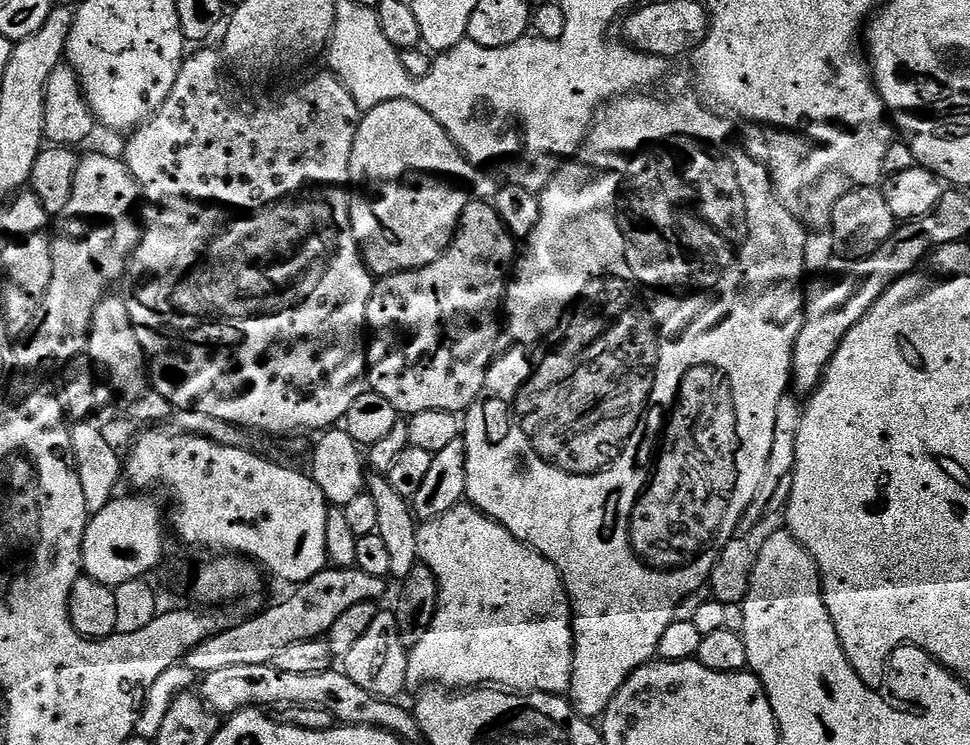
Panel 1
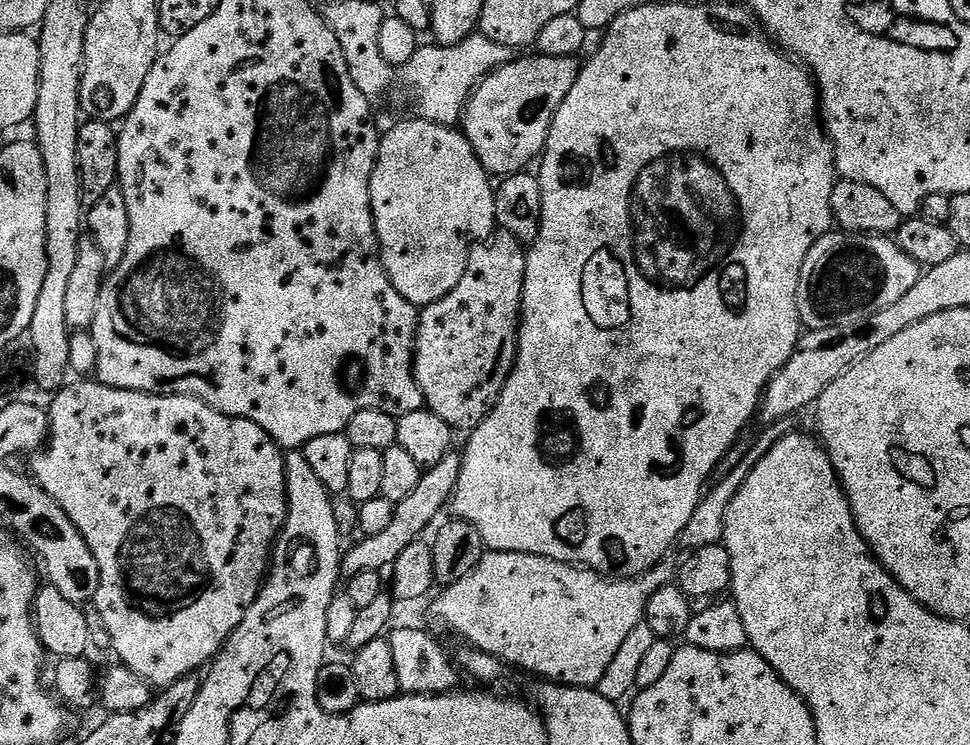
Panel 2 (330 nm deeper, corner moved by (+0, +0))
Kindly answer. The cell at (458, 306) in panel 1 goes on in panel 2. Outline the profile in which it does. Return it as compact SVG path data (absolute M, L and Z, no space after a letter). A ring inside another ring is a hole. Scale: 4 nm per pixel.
M497 230L484 240L472 245L472 253L468 259L468 269L466 274L462 274L462 282L458 282L458 286L454 286L454 290L450 290L450 294L446 294L446 298L434 302L429 308L423 309L419 313L420 325L416 328L416 351L414 353L416 381L420 384L428 411L438 414L438 418L442 418L442 422L446 422L453 430L477 428L488 417L489 410L500 401L502 390L510 378L512 368L516 365L516 350L520 347L520 302L524 299L527 265L528 254L525 245L518 238L514 238L514 234Z

